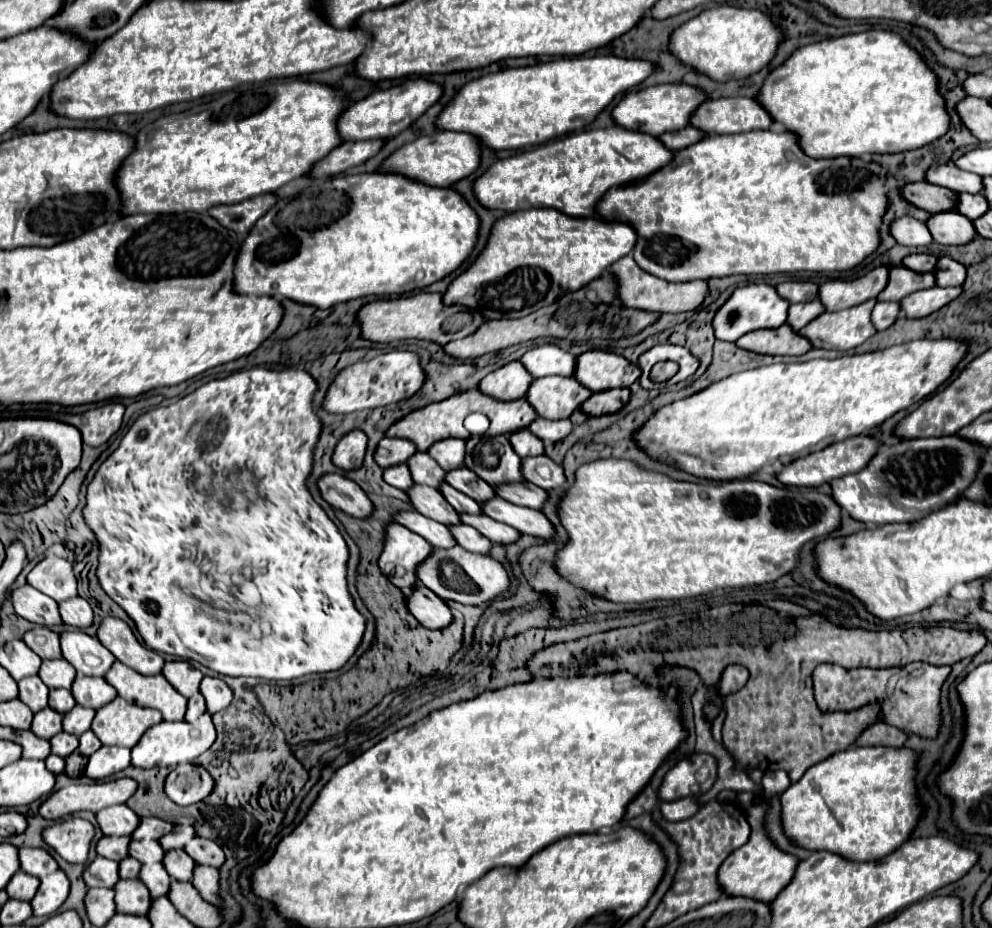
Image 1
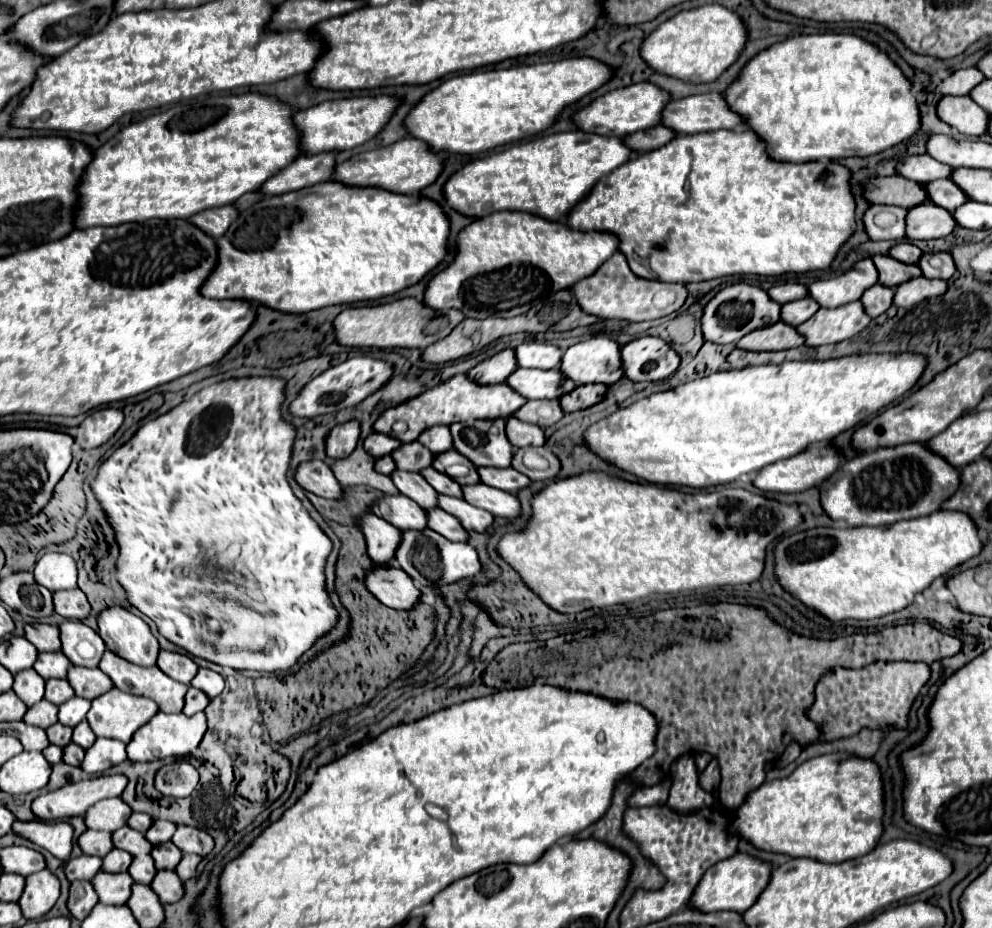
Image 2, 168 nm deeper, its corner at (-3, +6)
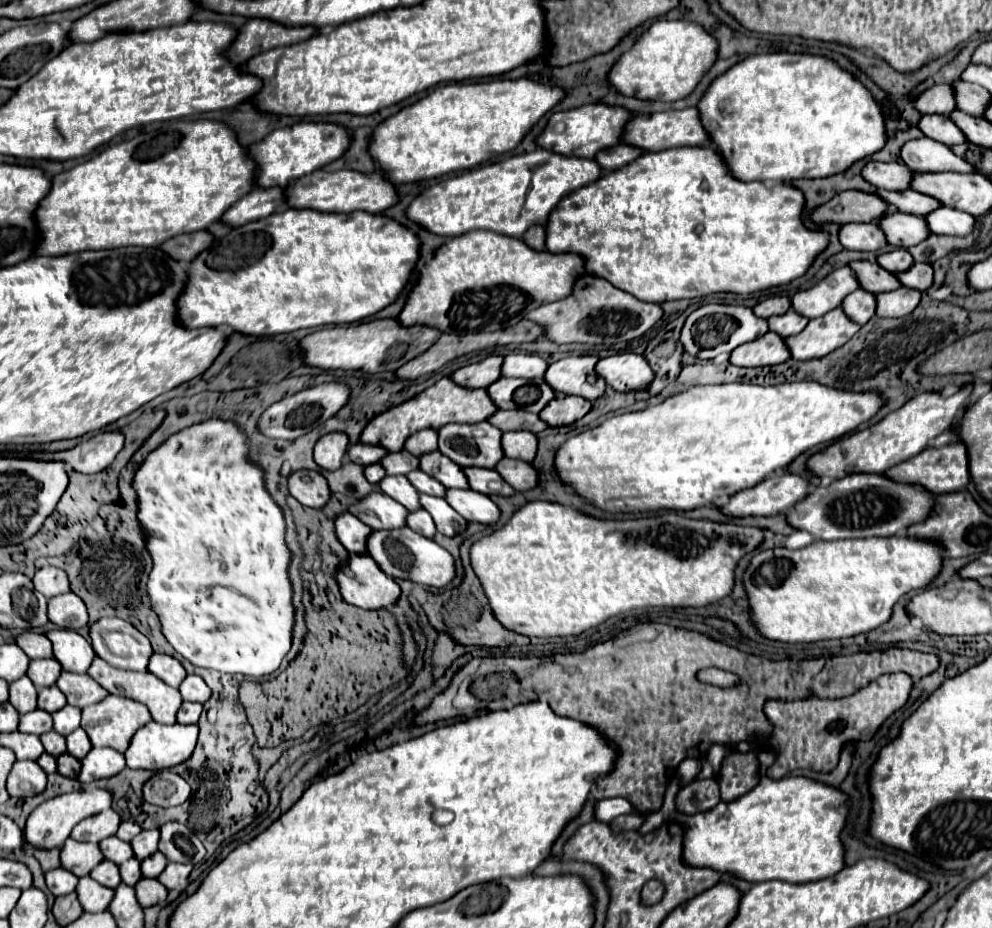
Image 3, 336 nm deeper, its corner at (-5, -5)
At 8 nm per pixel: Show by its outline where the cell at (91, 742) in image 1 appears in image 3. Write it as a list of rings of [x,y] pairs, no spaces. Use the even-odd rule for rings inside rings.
[[[81,727],[75,729],[65,739],[67,739],[67,753],[71,753],[75,759],[83,759],[89,753],[89,749],[91,749],[91,741],[89,741],[87,733]]]

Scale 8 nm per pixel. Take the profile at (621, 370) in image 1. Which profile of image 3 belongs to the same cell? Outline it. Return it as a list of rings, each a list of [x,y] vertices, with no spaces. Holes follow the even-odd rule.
[[[565,357],[551,363],[545,371],[545,381],[553,391],[577,395],[595,401],[605,391],[605,381],[595,373],[597,357]]]

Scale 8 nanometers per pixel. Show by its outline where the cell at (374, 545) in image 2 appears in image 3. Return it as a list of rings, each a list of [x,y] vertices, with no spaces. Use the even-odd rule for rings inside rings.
[[[349,513],[337,515],[335,531],[337,531],[337,539],[349,553],[365,551],[365,541],[367,541],[367,535],[371,533],[371,529],[365,523],[357,521],[355,515],[349,515]]]

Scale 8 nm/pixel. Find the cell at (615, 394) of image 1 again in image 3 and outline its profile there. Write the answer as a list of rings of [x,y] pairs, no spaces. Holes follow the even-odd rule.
[[[557,395],[557,399],[553,399],[553,403],[547,403],[547,407],[539,415],[547,425],[557,427],[557,425],[571,425],[573,421],[581,419],[589,409],[591,401],[587,399]]]

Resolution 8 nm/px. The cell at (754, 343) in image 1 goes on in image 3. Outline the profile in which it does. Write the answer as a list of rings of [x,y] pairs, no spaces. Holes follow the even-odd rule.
[[[767,331],[755,341],[737,347],[731,353],[731,363],[737,367],[765,367],[765,365],[783,363],[789,357],[791,355],[785,341],[777,333]]]

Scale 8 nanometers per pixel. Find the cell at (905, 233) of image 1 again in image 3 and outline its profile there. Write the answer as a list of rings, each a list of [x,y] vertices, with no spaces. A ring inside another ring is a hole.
[[[875,221],[841,225],[839,241],[841,241],[843,249],[851,249],[851,251],[877,251],[877,249],[887,247],[885,235],[877,227]]]

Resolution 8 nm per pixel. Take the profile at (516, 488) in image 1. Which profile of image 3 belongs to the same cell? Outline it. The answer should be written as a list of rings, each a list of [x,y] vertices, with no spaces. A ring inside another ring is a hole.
[[[465,467],[465,477],[469,479],[469,487],[483,495],[513,495],[513,487],[503,481],[501,475],[493,469],[479,469],[479,467]]]

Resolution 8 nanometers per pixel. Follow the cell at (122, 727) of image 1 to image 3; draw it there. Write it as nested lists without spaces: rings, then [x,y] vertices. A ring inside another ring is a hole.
[[[107,695],[103,701],[83,709],[81,727],[85,729],[85,733],[89,735],[89,739],[95,747],[111,747],[111,749],[123,753],[129,747],[133,733],[139,727],[147,725],[149,721],[151,721],[151,715],[143,703],[137,703],[137,701],[133,701],[129,697],[121,697],[121,695]]]

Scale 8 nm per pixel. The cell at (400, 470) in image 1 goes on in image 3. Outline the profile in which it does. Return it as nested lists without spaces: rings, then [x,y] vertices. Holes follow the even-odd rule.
[[[373,463],[373,465],[365,467],[365,479],[369,479],[369,483],[377,485],[383,477],[385,477],[385,469],[379,463]]]

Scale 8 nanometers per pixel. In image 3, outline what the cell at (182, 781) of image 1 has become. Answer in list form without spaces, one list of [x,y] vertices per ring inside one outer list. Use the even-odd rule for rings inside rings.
[[[167,769],[157,771],[149,781],[143,785],[143,799],[151,805],[159,807],[173,807],[187,801],[191,795],[191,787],[185,779]]]

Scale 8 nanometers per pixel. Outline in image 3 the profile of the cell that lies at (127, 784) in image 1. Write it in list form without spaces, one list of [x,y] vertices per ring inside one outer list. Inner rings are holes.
[[[89,789],[89,791],[77,791],[77,793],[69,793],[69,795],[57,795],[57,799],[49,799],[45,803],[41,803],[39,807],[35,807],[35,811],[27,817],[27,825],[25,825],[25,841],[33,847],[33,849],[53,849],[53,847],[61,847],[61,843],[69,837],[71,829],[91,817],[97,815],[105,809],[111,809],[111,793],[105,789]]]

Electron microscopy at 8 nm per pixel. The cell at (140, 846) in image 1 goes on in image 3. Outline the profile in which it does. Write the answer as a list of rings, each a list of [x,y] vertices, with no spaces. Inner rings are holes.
[[[117,837],[103,839],[103,841],[99,843],[99,847],[101,847],[103,857],[105,857],[107,861],[117,863],[117,865],[121,865],[123,861],[127,861],[127,859],[133,857],[133,849],[131,849],[131,845],[125,843],[125,841],[121,841],[121,839],[117,839]]]

